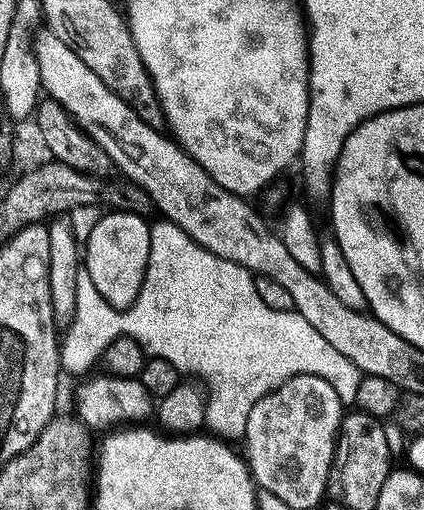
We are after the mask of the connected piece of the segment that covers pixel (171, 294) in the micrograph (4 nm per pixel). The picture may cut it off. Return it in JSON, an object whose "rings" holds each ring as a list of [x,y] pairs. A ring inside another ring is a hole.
{"rings":[[[168,221],[160,222],[154,222],[151,227],[151,257],[145,284],[137,303],[128,310],[117,311],[113,308],[95,288],[87,269],[79,273],[76,315],[67,329],[66,335],[69,336],[66,339],[64,336],[61,343],[61,365],[66,374],[86,376],[96,361],[98,363],[100,360],[100,353],[111,344],[120,339],[133,339],[150,358],[170,361],[177,371],[196,377],[204,384],[207,388],[205,421],[208,430],[225,441],[244,440],[251,409],[255,409],[255,405],[259,405],[259,401],[263,401],[270,391],[277,391],[284,383],[300,375],[323,377],[323,381],[327,381],[327,385],[339,393],[342,404],[356,404],[363,376],[354,363],[339,353],[339,349],[332,347],[296,311],[279,313],[270,309],[263,297],[259,297],[257,279],[250,271],[215,257],[199,246],[182,227],[176,227]]]}

